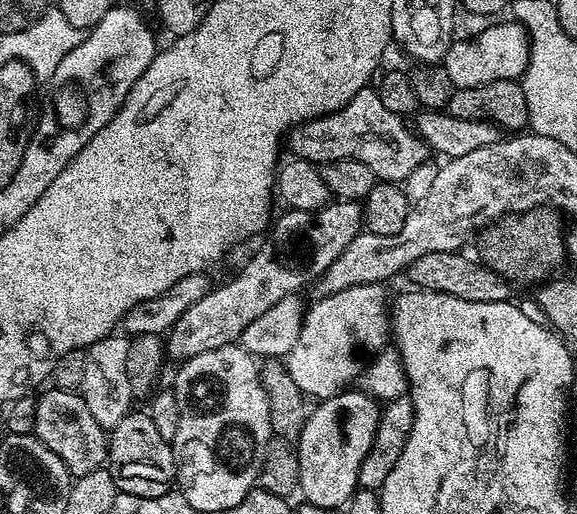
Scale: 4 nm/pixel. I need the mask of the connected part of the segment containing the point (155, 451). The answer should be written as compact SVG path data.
M147 411L129 412L108 436L108 459L106 467L114 478L117 493L125 492L142 498L158 498L177 483L176 456L169 440L158 434L158 426L148 417Z

